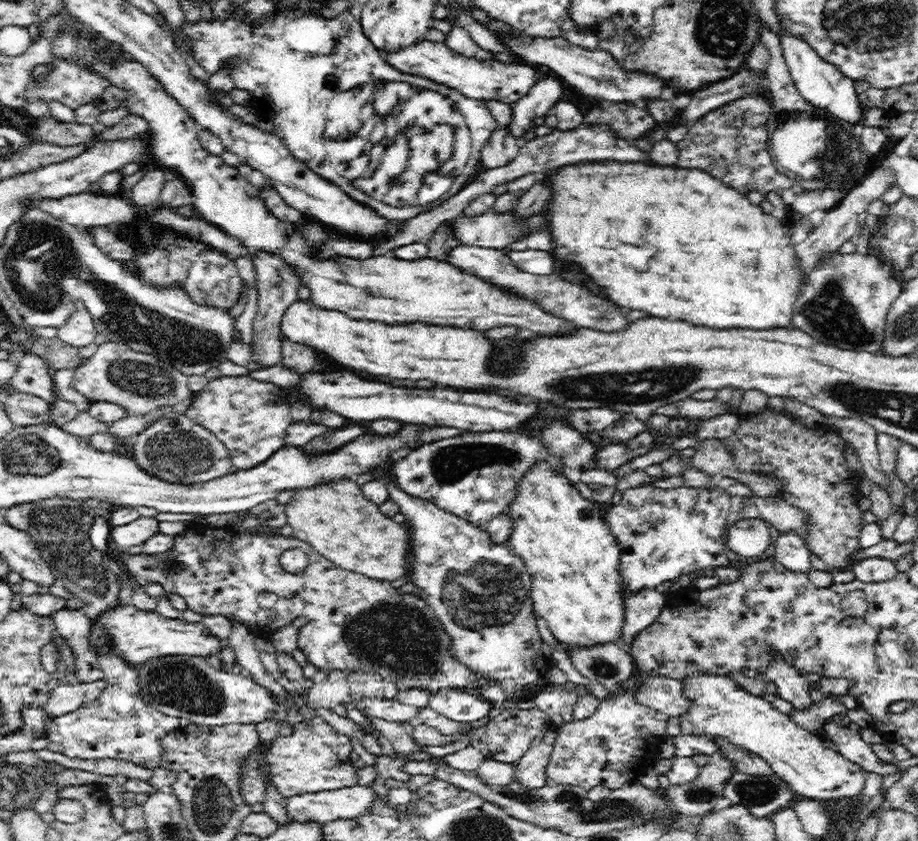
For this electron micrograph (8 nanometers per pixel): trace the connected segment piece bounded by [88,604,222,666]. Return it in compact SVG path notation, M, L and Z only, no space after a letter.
M126 604L102 614L96 624L91 624L88 639L96 653L100 650L104 637L114 639L116 653L136 666L159 656L188 655L207 658L210 654L220 652L222 648L220 640L214 634L210 634L210 630L202 623L188 623L182 618L166 618L156 611L140 610Z

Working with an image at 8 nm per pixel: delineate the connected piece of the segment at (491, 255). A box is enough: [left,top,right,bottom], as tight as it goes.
[446,244,628,332]

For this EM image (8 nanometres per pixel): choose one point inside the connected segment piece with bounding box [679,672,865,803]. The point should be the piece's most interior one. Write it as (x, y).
(719, 707)

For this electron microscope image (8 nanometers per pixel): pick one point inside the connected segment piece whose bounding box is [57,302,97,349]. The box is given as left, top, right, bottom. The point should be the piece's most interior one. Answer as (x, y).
(78, 331)

